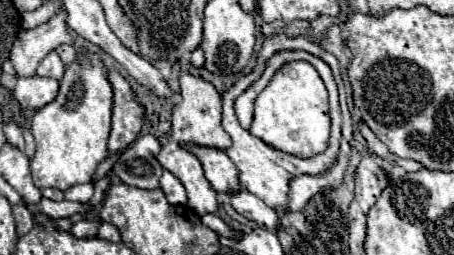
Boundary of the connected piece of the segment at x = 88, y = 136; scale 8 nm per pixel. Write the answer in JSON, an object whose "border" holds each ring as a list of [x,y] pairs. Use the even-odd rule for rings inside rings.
{"border":[[[80,50],[76,60],[66,66],[58,96],[32,118],[36,154],[30,168],[38,188],[50,186],[66,190],[80,182],[92,182],[92,172],[106,158],[106,142],[112,128],[112,96],[112,84],[108,82],[108,72],[100,54]]]}

